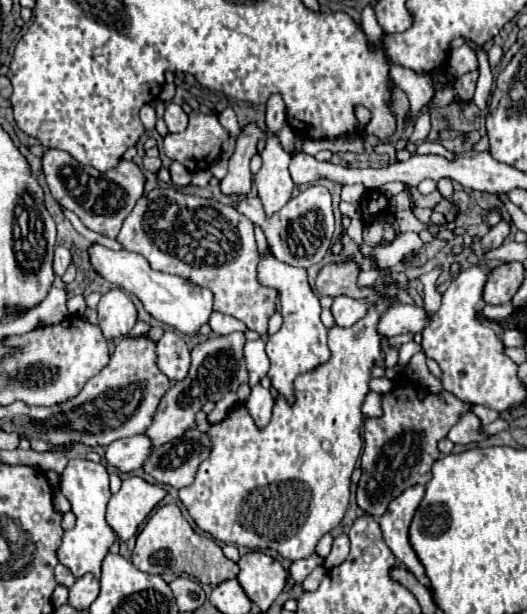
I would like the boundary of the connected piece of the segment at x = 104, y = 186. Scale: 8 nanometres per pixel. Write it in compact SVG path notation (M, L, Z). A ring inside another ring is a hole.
M54 148L46 150L46 154L42 156L42 170L46 174L52 196L66 210L72 210L86 228L110 238L116 238L122 220L130 214L136 200L142 196L146 182L142 170L134 162L128 162L124 158L120 160L120 164L116 164L116 168L108 172L98 172L96 168L76 162L68 152Z

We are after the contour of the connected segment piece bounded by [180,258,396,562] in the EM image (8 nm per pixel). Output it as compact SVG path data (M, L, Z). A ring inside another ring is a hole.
M346 258L342 262L328 262L320 270L316 278L316 290L320 296L350 296L356 300L368 300L372 308L368 308L366 316L360 318L354 326L343 328L334 326L328 331L328 347L330 348L330 360L322 366L318 366L312 372L300 374L294 382L296 390L296 402L294 406L286 404L282 396L274 402L272 420L266 428L258 430L252 416L248 414L244 404L236 404L228 416L222 422L216 422L208 436L214 442L214 448L204 460L196 472L196 480L192 486L186 486L180 490L180 500L188 508L190 516L196 520L196 524L210 532L216 540L258 548L258 550L276 550L284 558L290 558L292 562L306 558L314 552L318 540L336 528L344 512L348 508L350 498L350 476L356 468L356 462L362 454L362 404L366 394L370 392L368 382L372 378L374 362L380 358L380 344L382 336L376 332L376 324L384 312L396 304L396 298L384 296L372 286L358 286L358 274L360 266L354 258Z

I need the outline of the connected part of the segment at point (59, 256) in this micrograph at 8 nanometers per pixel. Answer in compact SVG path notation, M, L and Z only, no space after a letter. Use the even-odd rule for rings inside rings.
M58 246L58 248L56 248L56 254L54 254L54 272L56 272L58 276L62 276L62 274L66 272L66 268L68 268L70 260L72 260L70 250L64 248L64 246Z

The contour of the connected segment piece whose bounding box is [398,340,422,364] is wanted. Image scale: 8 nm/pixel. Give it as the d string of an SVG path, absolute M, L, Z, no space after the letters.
M414 340L408 342L408 344L402 344L402 346L400 346L400 360L398 360L398 364L408 364L408 360L410 360L416 352L422 352L422 346L416 344Z

